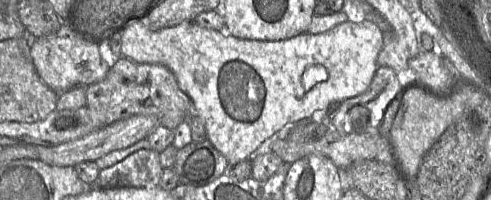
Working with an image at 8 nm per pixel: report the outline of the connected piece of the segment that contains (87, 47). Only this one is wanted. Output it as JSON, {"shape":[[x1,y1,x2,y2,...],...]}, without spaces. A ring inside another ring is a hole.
{"shape":[[62,20,57,32,30,38,30,53,38,75,50,89,56,92,88,86,105,78,110,71,110,67,102,59,99,45,74,34,67,26,67,22]]}

